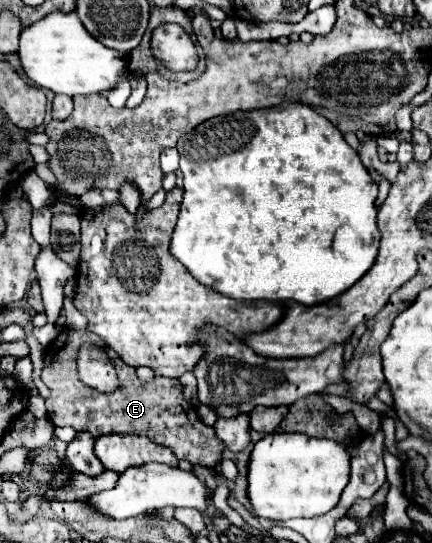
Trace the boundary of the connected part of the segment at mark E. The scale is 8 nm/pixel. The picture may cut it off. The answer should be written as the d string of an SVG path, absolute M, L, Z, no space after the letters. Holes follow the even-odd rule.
M63 328L59 336L45 348L43 384L51 390L47 398L47 412L55 426L73 426L77 432L89 432L93 438L103 434L137 434L147 436L155 444L167 446L177 458L185 458L195 466L217 466L223 452L223 442L217 440L213 428L203 424L193 406L183 398L179 380L155 378L151 384L141 382L131 366L119 370L121 388L113 394L101 394L85 386L77 378L77 352L83 344L85 332ZM93 396L93 400L91 400Z

